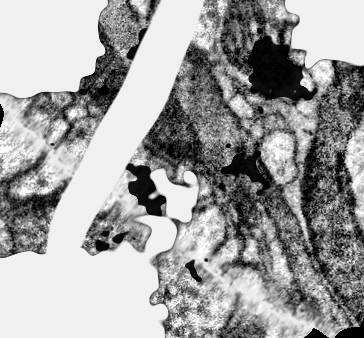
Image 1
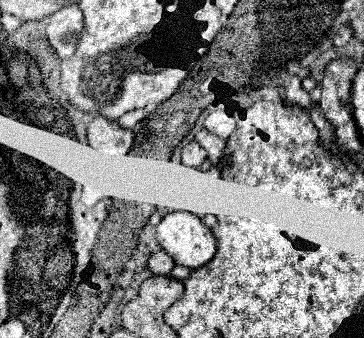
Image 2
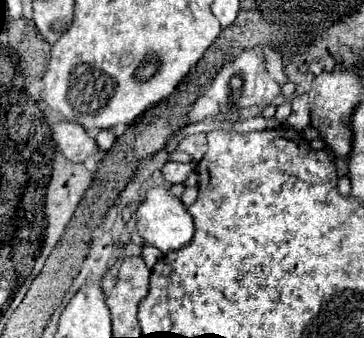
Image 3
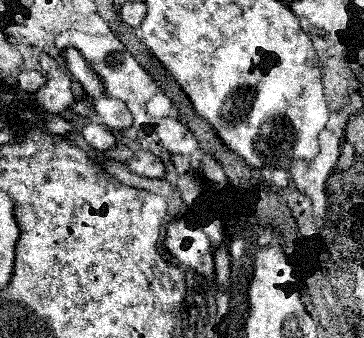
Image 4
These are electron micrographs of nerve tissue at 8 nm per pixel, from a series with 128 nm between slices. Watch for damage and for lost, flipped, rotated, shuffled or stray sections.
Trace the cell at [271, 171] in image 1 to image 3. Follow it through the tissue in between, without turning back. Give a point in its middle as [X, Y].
[70, 138]

